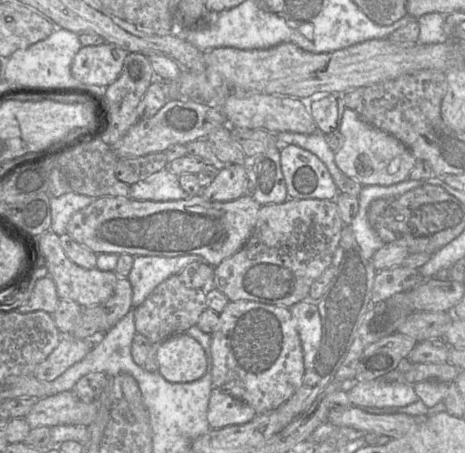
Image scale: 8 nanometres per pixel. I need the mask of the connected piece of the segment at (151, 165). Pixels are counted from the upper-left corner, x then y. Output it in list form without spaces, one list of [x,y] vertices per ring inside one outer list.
[[[154,152],[134,158],[119,158],[115,175],[120,181],[132,185],[164,169],[168,163],[164,152]]]

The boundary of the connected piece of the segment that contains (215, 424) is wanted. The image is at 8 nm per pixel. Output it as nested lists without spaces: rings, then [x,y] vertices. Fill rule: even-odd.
[[[220,389],[212,390],[207,413],[211,429],[246,424],[254,419],[256,415],[255,410],[248,404]]]

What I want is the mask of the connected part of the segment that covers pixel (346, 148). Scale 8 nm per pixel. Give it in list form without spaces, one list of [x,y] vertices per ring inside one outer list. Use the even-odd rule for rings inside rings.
[[[345,108],[343,112],[339,132],[343,137],[343,144],[335,152],[335,163],[345,175],[363,186],[390,186],[409,179],[417,159],[393,135],[366,122],[350,108]]]

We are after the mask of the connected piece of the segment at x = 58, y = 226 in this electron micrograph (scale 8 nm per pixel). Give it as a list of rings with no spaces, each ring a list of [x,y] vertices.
[[[73,191],[59,197],[50,197],[52,216],[50,230],[59,236],[66,234],[66,228],[71,217],[96,199],[97,197],[81,195]]]

